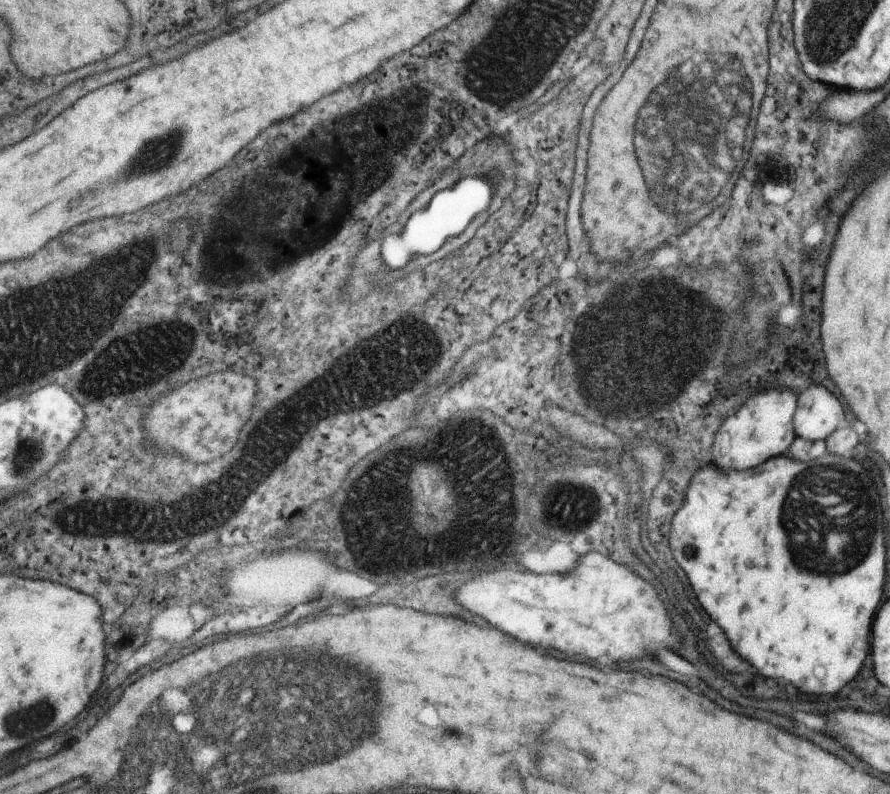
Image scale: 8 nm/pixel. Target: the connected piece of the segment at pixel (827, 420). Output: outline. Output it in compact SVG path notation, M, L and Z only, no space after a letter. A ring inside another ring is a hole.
M811 384L797 398L802 398L802 402L797 402L796 416L793 418L797 436L811 441L830 437L844 416L838 398L820 384Z

